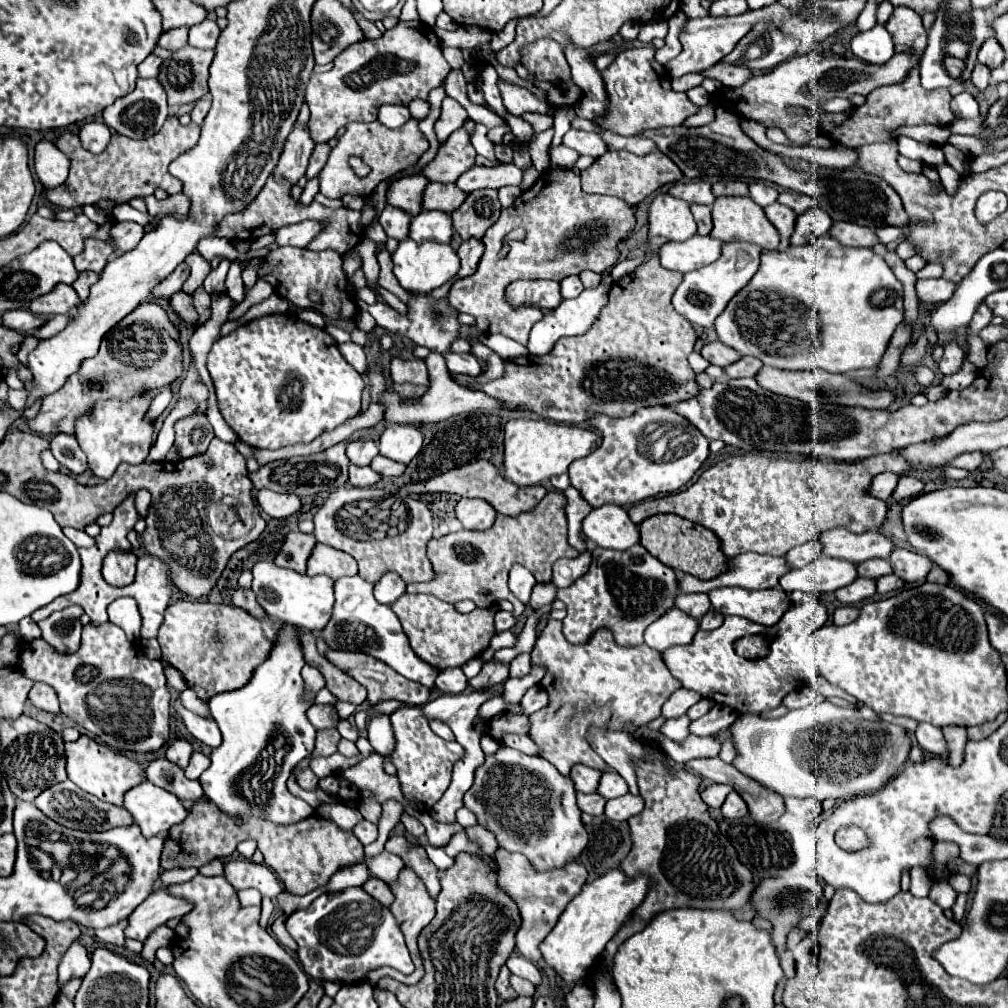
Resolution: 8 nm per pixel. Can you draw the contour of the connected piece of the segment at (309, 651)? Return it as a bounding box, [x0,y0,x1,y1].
[303,630,367,704]

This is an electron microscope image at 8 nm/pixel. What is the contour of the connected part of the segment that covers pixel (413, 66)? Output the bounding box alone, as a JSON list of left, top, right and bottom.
[307,20,449,142]

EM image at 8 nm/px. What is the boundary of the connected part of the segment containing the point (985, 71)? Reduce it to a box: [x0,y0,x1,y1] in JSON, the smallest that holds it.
[971,64,991,90]

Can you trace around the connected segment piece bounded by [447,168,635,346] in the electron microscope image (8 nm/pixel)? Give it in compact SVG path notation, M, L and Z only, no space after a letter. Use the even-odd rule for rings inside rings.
M551 168L547 172L541 174L541 178L525 192L521 192L521 196L513 202L513 206L505 208L499 216L499 220L485 232L483 242L485 242L485 254L479 262L479 268L473 276L461 278L457 280L449 294L449 306L453 306L459 312L465 312L469 316L475 318L475 328L479 332L491 332L491 334L503 334L507 338L513 338L519 344L527 344L529 340L529 332L533 328L533 324L537 320L543 318L543 312L535 306L523 306L519 308L511 308L505 300L503 300L503 288L507 284L511 284L517 278L549 278L549 280L563 280L569 274L579 274L581 270L595 270L595 272L603 272L605 268L613 266L617 262L619 250L617 244L633 230L635 226L635 212L633 208L629 208L621 198L613 198L613 196L589 196L581 190L579 184L579 176L573 170L561 170L561 168ZM515 228L525 228L525 238L521 242L509 242L509 254L505 258L499 258L499 250L501 250L501 240L507 232L515 230Z

